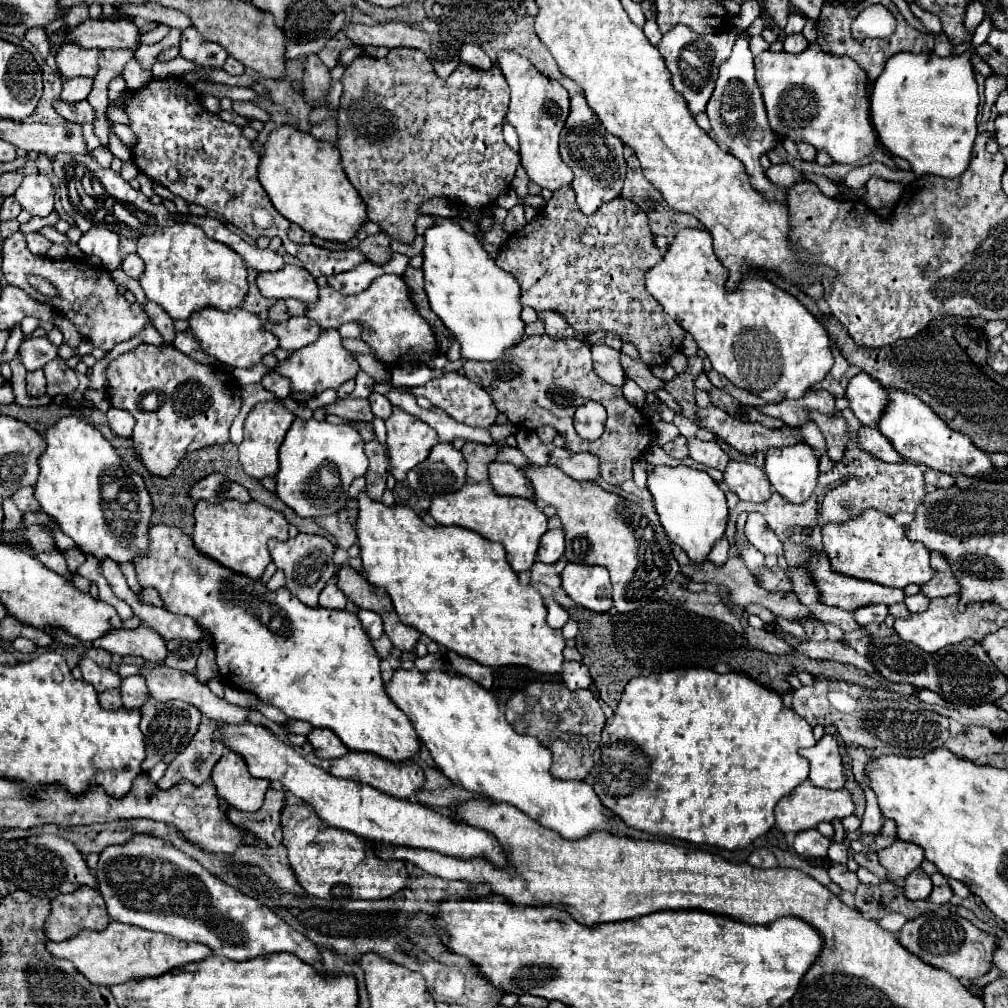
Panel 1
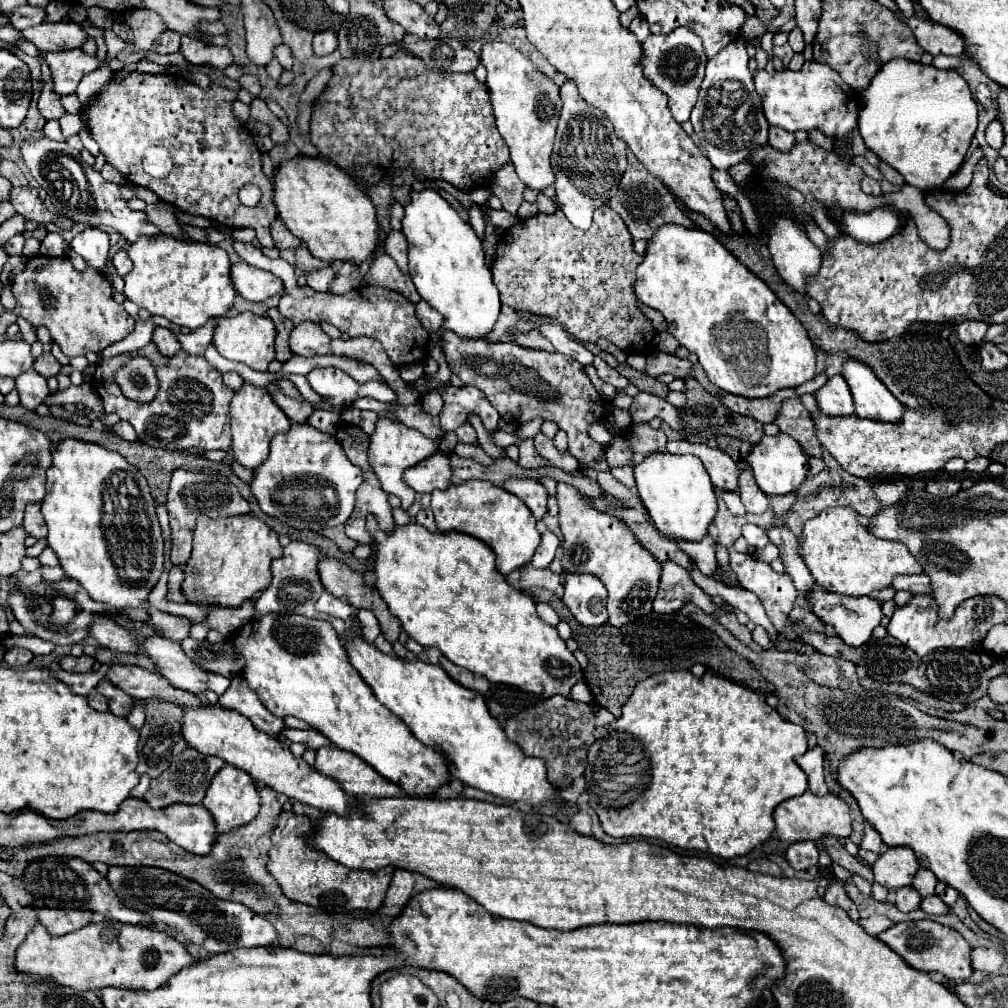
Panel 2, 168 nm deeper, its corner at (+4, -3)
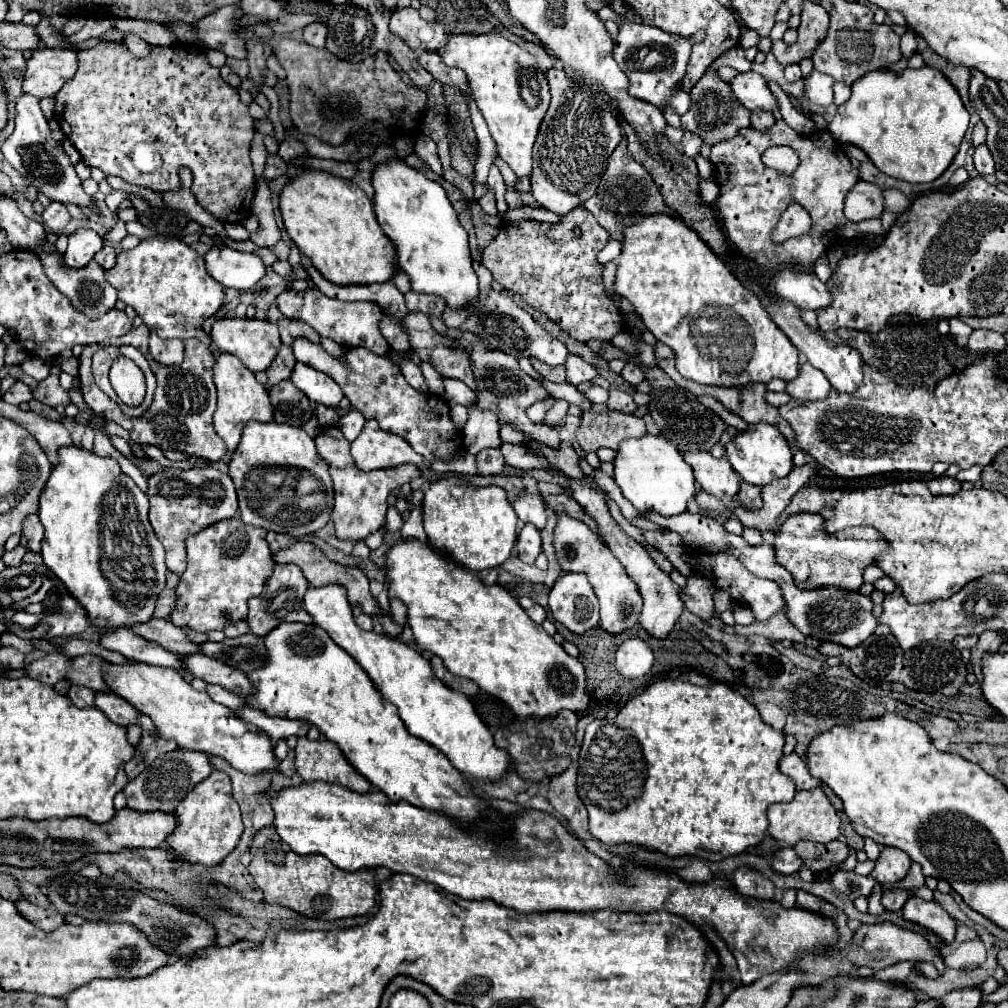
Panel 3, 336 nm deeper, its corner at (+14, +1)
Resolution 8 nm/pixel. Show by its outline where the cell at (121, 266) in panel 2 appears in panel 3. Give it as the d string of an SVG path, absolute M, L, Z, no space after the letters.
M104 246L96 256L94 260L104 268L104 270L110 270L114 264L116 264L116 250L112 246Z

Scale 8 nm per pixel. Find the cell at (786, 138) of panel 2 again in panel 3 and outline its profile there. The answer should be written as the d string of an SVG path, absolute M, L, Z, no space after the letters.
M754 110L754 112L750 114L750 122L752 122L752 126L758 128L758 130L768 130L776 120L774 120L774 116L772 116L770 112L766 112L766 110Z

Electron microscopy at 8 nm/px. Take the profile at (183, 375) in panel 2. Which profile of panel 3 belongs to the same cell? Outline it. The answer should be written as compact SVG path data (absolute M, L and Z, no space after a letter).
M190 338L186 358L178 366L164 366L152 360L150 356L150 368L156 374L158 388L152 406L146 410L146 414L140 420L128 420L120 412L120 407L94 384L90 370L92 352L94 352L92 346L84 346L80 356L80 376L78 376L84 400L92 408L92 412L100 414L104 420L112 420L122 428L126 428L130 432L130 438L138 444L154 444L160 450L178 450L182 454L204 458L210 462L218 462L226 454L226 444L212 426L212 416L216 410L216 388L212 382L214 356L210 354L206 344L202 344L196 338Z

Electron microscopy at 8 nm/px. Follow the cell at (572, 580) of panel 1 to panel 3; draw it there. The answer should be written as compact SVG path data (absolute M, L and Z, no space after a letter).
M566 572L550 590L550 612L554 620L574 634L598 626L598 600L584 574Z

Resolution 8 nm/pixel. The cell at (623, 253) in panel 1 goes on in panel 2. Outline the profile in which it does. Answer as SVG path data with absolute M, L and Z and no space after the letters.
M556 204L554 214L536 214L524 222L508 228L496 246L496 258L492 262L494 284L500 290L502 304L514 308L516 312L528 312L536 316L548 316L556 320L570 336L580 342L596 342L598 338L608 338L624 352L656 352L654 348L654 328L652 322L640 310L640 300L634 294L636 268L642 256L634 252L632 234L624 226L624 220L606 204L594 212L594 222L590 230L574 228L564 212Z

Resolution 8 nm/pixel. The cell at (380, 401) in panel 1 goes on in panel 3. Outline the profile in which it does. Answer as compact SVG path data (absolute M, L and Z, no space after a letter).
M350 410L348 414L344 414L344 416L340 418L338 428L342 430L344 438L346 438L348 442L352 442L352 440L356 440L358 434L362 432L364 422L366 422L366 420L364 420L364 416L362 416L358 410Z

